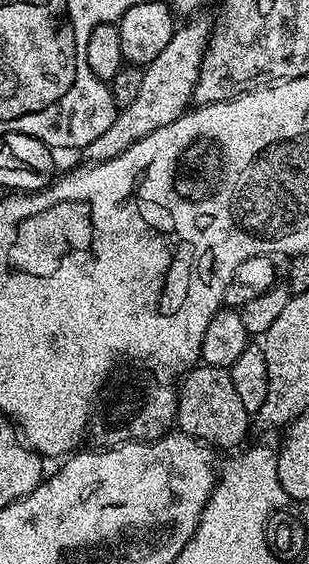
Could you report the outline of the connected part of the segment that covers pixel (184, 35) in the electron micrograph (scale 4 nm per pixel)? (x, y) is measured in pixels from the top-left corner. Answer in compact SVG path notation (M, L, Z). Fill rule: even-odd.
M193 16L184 21L187 23L183 26L178 25L171 36L171 44L167 44L167 48L163 48L163 52L159 52L155 60L143 67L143 85L135 101L120 107L111 128L107 128L103 136L91 140L91 144L85 146L83 154L84 157L89 157L90 163L106 162L127 152L131 144L143 140L143 136L155 132L155 128L167 128L171 120L179 120L179 116L183 116L185 111L190 109L195 84L199 80L199 68L203 64L211 33L210 19L208 22L201 17L205 16Z

